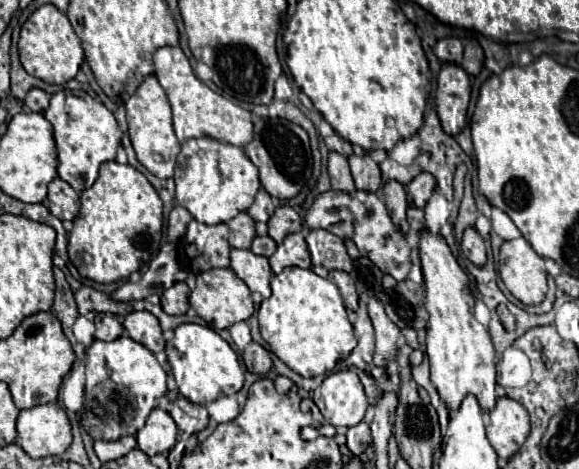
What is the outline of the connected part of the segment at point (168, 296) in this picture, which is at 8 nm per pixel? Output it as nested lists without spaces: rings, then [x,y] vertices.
[[[175,283],[161,295],[161,307],[167,315],[183,315],[189,309],[189,287],[187,283]]]

